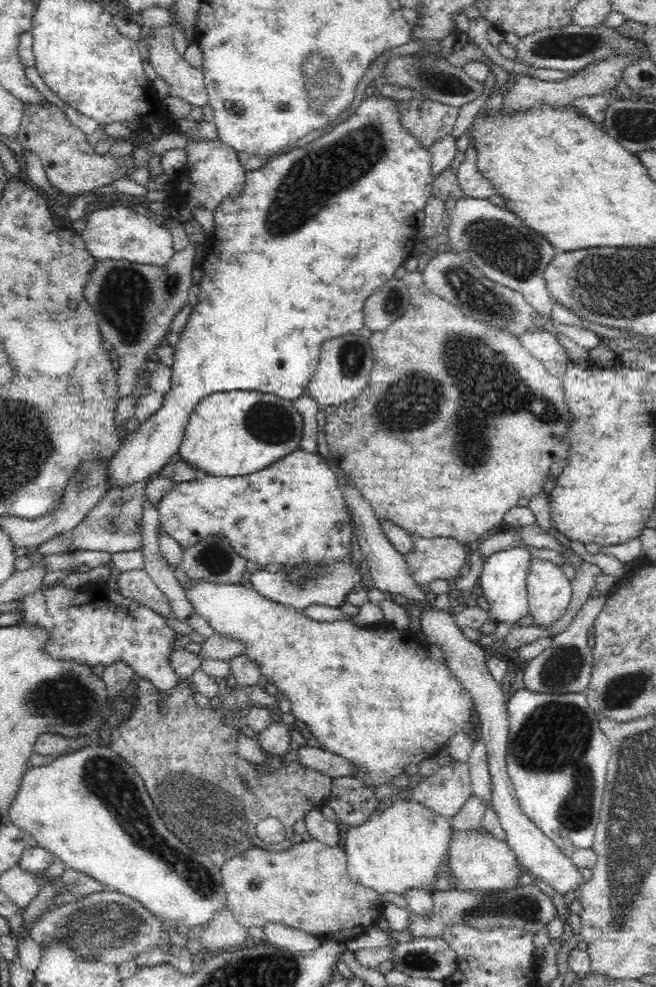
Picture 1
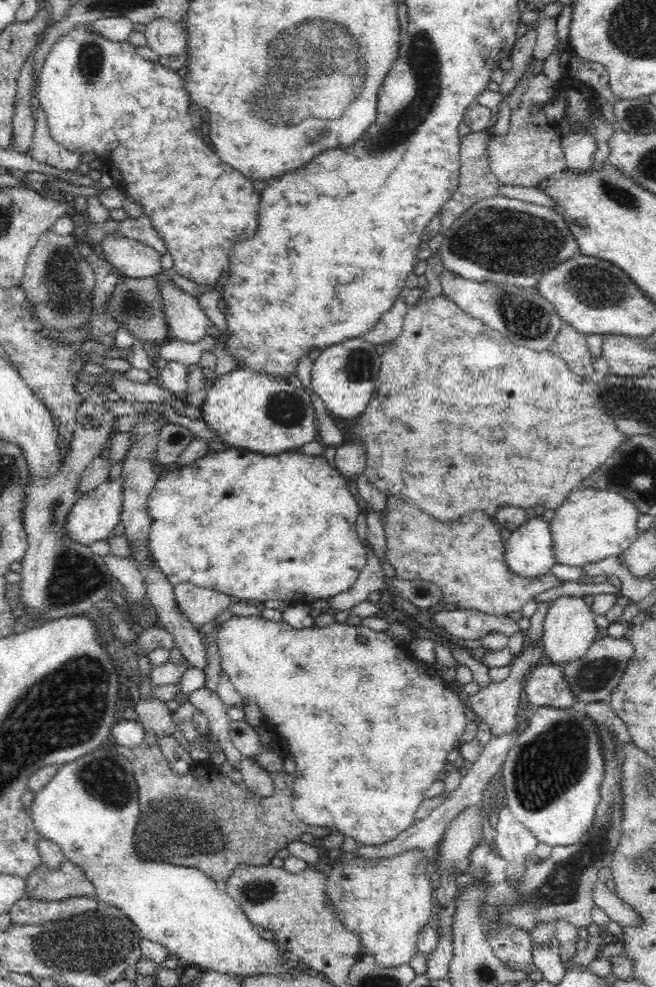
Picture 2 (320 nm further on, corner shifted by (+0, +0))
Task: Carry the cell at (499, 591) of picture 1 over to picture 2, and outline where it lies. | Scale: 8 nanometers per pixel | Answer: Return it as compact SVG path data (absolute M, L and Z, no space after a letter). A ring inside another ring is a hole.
M540 516L530 518L522 525L513 530L510 537L505 541L505 561L510 571L518 577L525 577L526 579L542 578L556 563L554 558L553 545L555 542L551 538L550 522L544 521Z

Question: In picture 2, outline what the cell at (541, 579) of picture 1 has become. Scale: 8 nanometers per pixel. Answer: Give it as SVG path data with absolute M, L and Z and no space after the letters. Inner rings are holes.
M560 597L552 601L552 606L543 622L543 646L552 664L562 666L581 658L588 652L598 636L595 614L581 597Z

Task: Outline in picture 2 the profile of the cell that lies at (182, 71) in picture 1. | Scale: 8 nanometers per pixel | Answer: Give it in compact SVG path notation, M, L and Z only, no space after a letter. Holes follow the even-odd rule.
M164 18L152 20L142 38L158 56L179 56L186 46L186 34L181 24Z

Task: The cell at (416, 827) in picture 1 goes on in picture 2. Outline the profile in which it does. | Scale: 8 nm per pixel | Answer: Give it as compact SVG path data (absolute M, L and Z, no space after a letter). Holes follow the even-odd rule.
M414 849L380 860L376 866L364 864L362 860L346 862L334 868L326 878L326 903L332 907L334 918L346 927L346 930L359 936L361 956L370 956L379 968L400 968L411 964L417 954L418 934L429 924L432 914L432 886L426 876L414 876L416 864L424 860L422 849Z

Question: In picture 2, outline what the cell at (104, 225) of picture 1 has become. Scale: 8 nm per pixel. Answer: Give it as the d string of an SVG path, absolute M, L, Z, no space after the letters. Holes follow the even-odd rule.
M108 236L101 244L104 259L120 276L131 279L154 277L161 270L160 253L123 236Z

